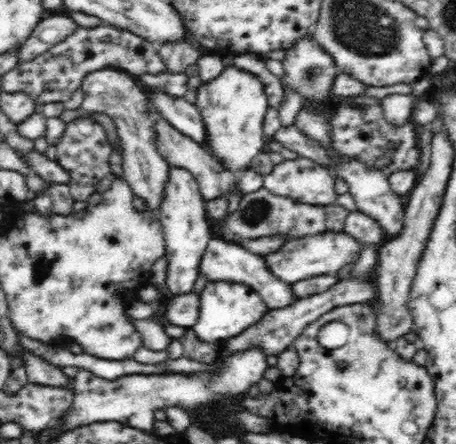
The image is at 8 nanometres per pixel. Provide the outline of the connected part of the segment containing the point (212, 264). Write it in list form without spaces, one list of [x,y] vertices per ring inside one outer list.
[[[212,238],[209,241],[201,261],[201,274],[206,275],[208,281],[232,281],[252,287],[263,298],[269,309],[284,308],[296,302],[296,295],[290,284],[272,275],[265,258],[249,252],[243,246],[226,243],[218,238]]]

